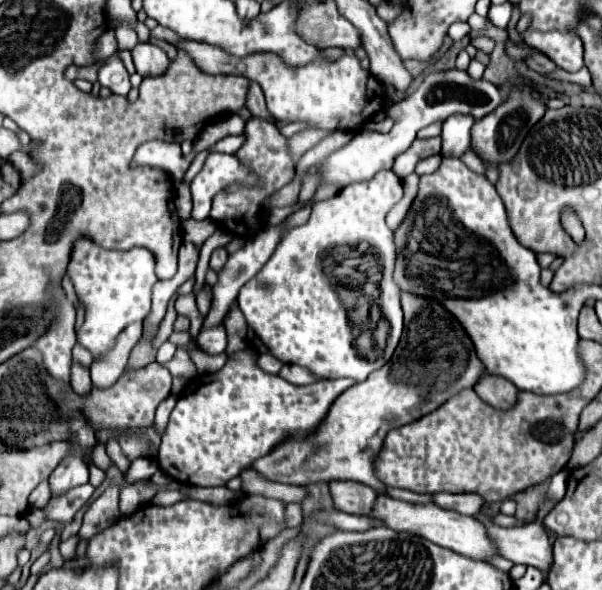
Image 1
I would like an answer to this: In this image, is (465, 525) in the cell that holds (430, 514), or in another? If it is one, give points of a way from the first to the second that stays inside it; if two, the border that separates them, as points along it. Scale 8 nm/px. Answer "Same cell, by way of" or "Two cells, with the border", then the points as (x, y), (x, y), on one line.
Same cell, by way of (459, 523)

